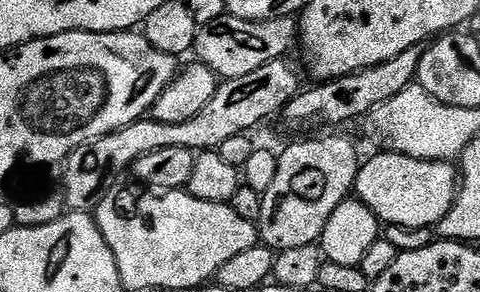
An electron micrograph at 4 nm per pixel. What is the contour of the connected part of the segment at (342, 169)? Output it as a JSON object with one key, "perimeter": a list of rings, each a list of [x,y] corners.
{"perimeter":[[[322,137],[319,141],[302,141],[306,139],[298,139],[295,145],[290,145],[286,150],[281,150],[278,158],[278,170],[276,171],[276,180],[273,181],[272,187],[268,187],[268,191],[262,194],[262,210],[260,211],[260,219],[257,221],[258,235],[261,244],[268,249],[281,251],[283,249],[291,249],[292,247],[308,247],[315,244],[321,238],[324,227],[328,223],[328,219],[336,207],[340,207],[340,203],[348,200],[351,194],[354,193],[354,184],[358,178],[358,171],[360,168],[360,156],[358,157],[358,149],[346,137]]]}

